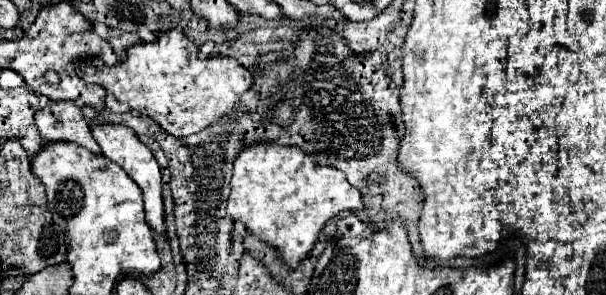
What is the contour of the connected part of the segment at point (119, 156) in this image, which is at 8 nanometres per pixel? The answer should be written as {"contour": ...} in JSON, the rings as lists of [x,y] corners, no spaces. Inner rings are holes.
{"contour":[[[92,124],[92,136],[94,140],[100,144],[102,154],[106,158],[110,158],[112,162],[116,162],[142,190],[144,194],[144,206],[146,206],[146,222],[150,224],[150,228],[160,234],[166,236],[166,228],[164,228],[164,202],[162,202],[162,174],[160,174],[160,166],[156,162],[156,158],[152,156],[152,152],[138,140],[136,132],[124,126],[112,126],[112,124]]]}

